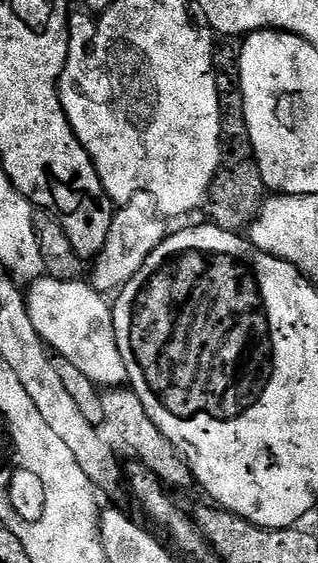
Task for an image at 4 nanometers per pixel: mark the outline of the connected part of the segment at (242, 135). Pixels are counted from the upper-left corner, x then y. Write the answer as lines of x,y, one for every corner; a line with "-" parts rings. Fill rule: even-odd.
222,39
214,47
216,91
222,112
222,161
210,185
208,194
209,220
222,229
242,231
258,216
268,190
260,175
260,167
254,158
254,148
248,135
248,123
244,115
242,84
238,74
239,46
233,40

